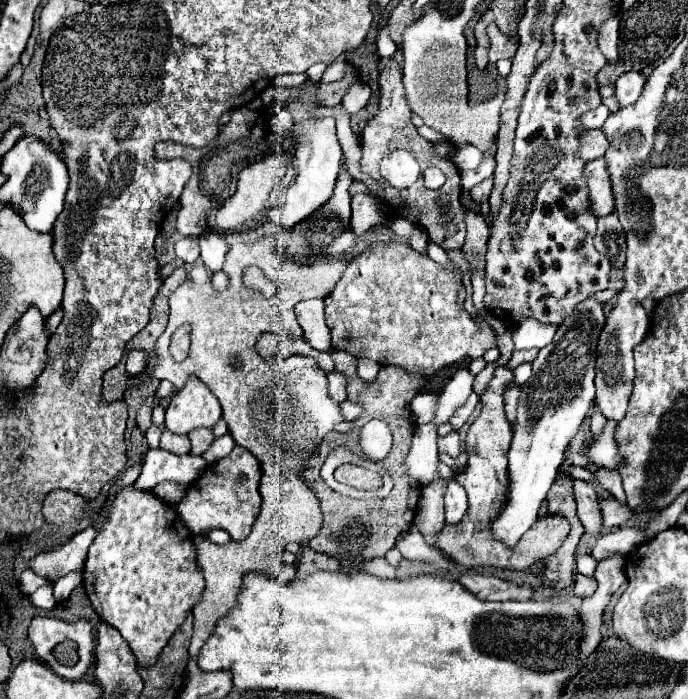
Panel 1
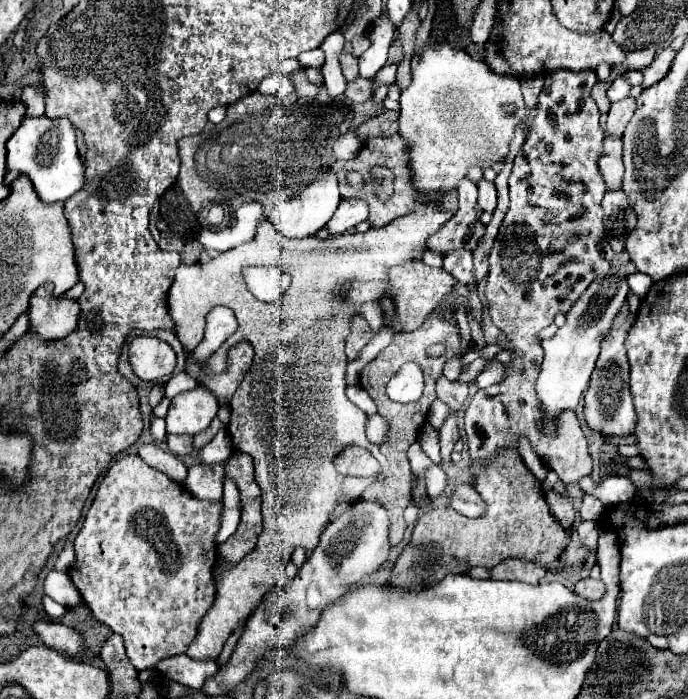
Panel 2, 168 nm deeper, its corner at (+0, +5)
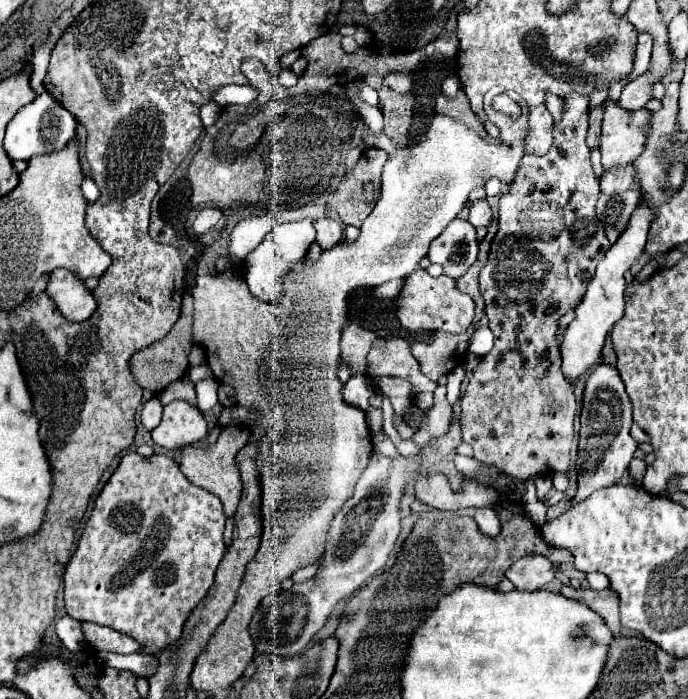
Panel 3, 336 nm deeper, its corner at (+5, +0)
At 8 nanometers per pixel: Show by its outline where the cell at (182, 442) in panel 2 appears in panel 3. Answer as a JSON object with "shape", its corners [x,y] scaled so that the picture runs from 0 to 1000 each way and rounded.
{"shape":[[[330,609],[321,618],[318,629],[313,632],[313,641],[310,638],[304,638],[304,641],[269,638],[266,649],[263,649],[263,675],[272,678],[272,684],[278,684],[281,692],[295,695],[307,707],[313,707],[321,715],[330,741],[339,741],[347,712],[350,712],[350,681],[347,681],[347,670],[342,667],[342,652],[362,632],[362,624],[365,624],[365,618],[356,609]]]}

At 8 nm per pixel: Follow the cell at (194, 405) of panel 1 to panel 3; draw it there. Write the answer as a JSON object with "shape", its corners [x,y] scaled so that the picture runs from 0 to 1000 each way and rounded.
{"shape":[[[254,572],[240,581],[234,607],[219,615],[219,627],[228,638],[257,644],[275,638],[301,624],[301,604],[295,592],[275,575]]]}

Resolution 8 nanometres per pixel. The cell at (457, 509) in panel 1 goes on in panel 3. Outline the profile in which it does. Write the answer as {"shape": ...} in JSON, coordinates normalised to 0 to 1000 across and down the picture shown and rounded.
{"shape":[[[696,727],[693,735],[690,735],[690,747],[693,747],[696,755],[702,758],[702,764],[708,764],[708,767],[714,767],[714,770],[722,770],[722,767],[725,767],[728,747],[725,747],[719,730],[714,730],[714,727]]]}

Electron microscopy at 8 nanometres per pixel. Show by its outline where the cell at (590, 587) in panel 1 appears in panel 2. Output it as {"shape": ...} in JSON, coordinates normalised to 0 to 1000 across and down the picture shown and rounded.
{"shape":[[[852,825],[852,828],[843,828],[837,834],[837,843],[834,843],[843,854],[852,854],[852,857],[872,857],[878,851],[878,834],[869,831],[869,828],[860,828],[860,825]]]}

